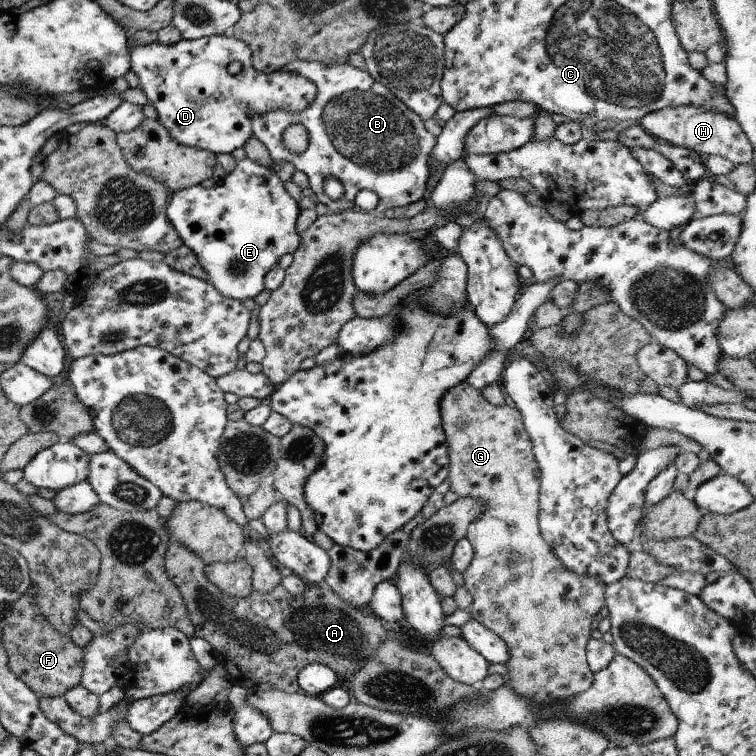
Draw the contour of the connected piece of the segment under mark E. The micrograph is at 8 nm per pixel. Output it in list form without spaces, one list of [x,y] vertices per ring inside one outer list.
[[[244,159],[210,188],[196,184],[170,192],[166,216],[182,244],[197,258],[206,281],[221,296],[241,302],[257,296],[264,288],[265,274],[281,256],[299,246],[295,219],[301,209],[296,202],[283,189],[272,168]]]

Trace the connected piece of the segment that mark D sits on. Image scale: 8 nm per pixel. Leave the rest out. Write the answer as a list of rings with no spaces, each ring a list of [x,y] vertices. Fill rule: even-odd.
[[[229,33],[191,40],[181,39],[169,46],[157,41],[143,46],[129,42],[128,55],[130,70],[138,78],[137,88],[145,94],[147,103],[153,106],[159,124],[169,132],[169,136],[181,146],[208,150],[216,155],[230,154],[233,150],[241,148],[252,136],[251,114],[265,114],[269,110],[283,110],[293,114],[305,110],[315,98],[315,85],[295,72],[257,72],[251,64],[251,52],[247,44]],[[233,61],[239,62],[240,69],[237,74],[230,75],[226,68]]]

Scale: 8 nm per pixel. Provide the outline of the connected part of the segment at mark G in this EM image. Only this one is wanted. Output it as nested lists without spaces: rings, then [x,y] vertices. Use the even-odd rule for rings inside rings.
[[[466,381],[460,382],[457,386],[453,386],[453,388],[449,388],[449,390],[441,396],[438,406],[441,416],[441,426],[447,445],[449,461],[447,482],[449,482],[449,490],[455,492],[459,497],[469,496],[469,498],[481,500],[483,508],[485,508],[485,510],[469,524],[466,535],[464,536],[471,545],[472,559],[470,560],[469,566],[462,572],[463,582],[461,585],[464,586],[465,590],[472,596],[472,602],[467,608],[471,619],[479,622],[479,624],[483,625],[487,630],[494,632],[495,636],[499,636],[499,638],[505,642],[505,646],[509,648],[509,660],[505,662],[507,672],[502,676],[503,686],[513,688],[517,694],[521,694],[523,698],[527,698],[527,700],[531,700],[533,704],[539,704],[539,706],[547,706],[547,704],[551,704],[551,702],[563,702],[565,698],[571,698],[571,696],[575,696],[575,694],[579,694],[579,692],[585,692],[587,687],[593,684],[593,673],[589,670],[585,658],[585,646],[590,639],[589,634],[591,634],[596,624],[593,620],[593,616],[595,616],[605,604],[605,585],[601,584],[597,578],[591,578],[591,576],[577,576],[577,574],[565,570],[563,564],[557,560],[557,556],[551,552],[551,548],[547,546],[547,542],[543,540],[539,532],[537,522],[537,510],[539,510],[539,508],[537,508],[539,479],[533,476],[536,462],[533,458],[531,441],[522,428],[522,420],[519,411],[505,404],[502,406],[489,404],[483,398],[481,392],[475,390],[475,388],[471,388]]]

